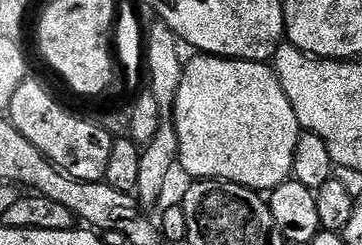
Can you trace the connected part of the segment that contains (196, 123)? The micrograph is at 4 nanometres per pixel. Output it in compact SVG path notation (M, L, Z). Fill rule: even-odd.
M199 56L183 67L175 104L179 137L178 163L192 180L232 182L256 192L270 192L292 177L293 156L301 127L281 88L274 69L262 62L240 62L238 58Z

